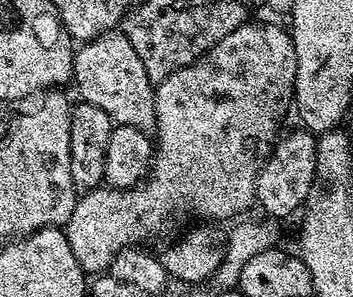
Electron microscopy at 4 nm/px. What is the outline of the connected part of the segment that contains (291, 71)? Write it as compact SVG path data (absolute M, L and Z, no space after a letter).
M249 20L234 28L226 40L210 48L210 52L203 54L192 66L182 68L159 82L155 87L154 100L156 151L147 178L138 188L131 190L97 188L77 197L66 233L70 252L74 252L74 260L78 260L85 275L103 275L118 252L127 246L148 244L144 242L158 237L175 218L193 214L198 218L196 220L219 224L223 218L236 220L251 211L257 201L256 181L260 170L277 144L284 117L288 110L290 114L293 109L295 79L296 57L291 33L272 22Z

